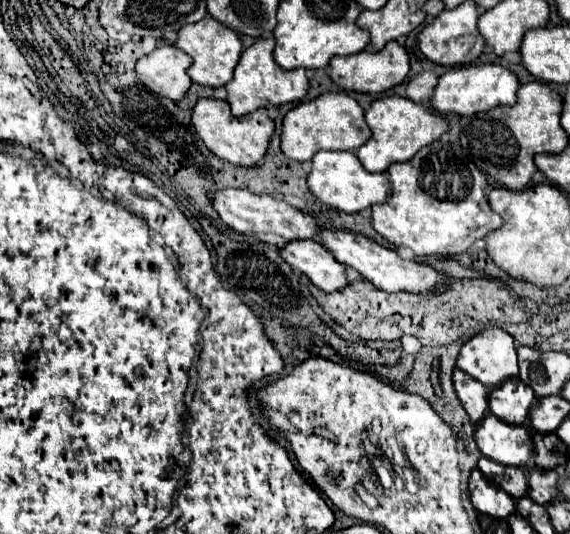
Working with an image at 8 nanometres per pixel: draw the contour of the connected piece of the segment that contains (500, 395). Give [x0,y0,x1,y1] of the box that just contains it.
[488,381,534,425]

